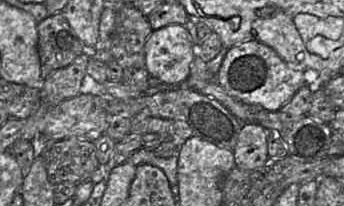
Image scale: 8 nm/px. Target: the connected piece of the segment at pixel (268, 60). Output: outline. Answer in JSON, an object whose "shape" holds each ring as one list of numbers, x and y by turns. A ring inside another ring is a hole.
{"shape":[[255,40,228,49,216,81,239,101,269,111,279,111,306,84,304,71,293,69,272,48]]}

